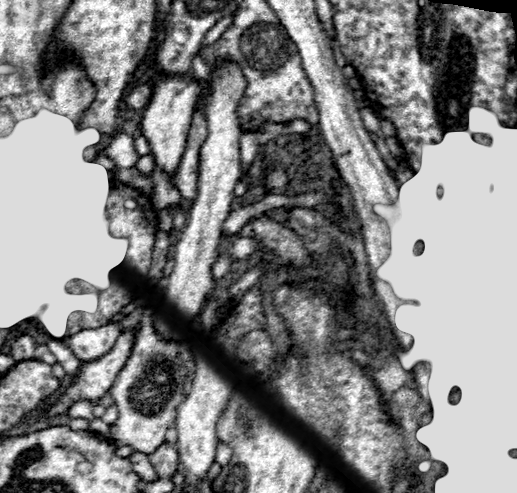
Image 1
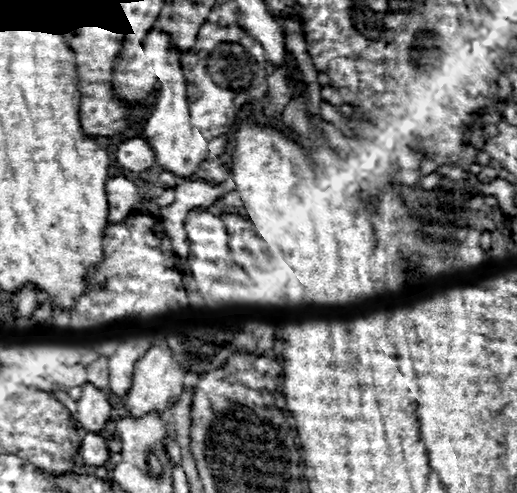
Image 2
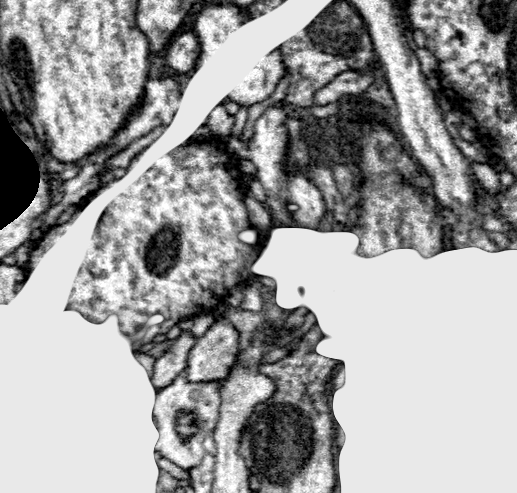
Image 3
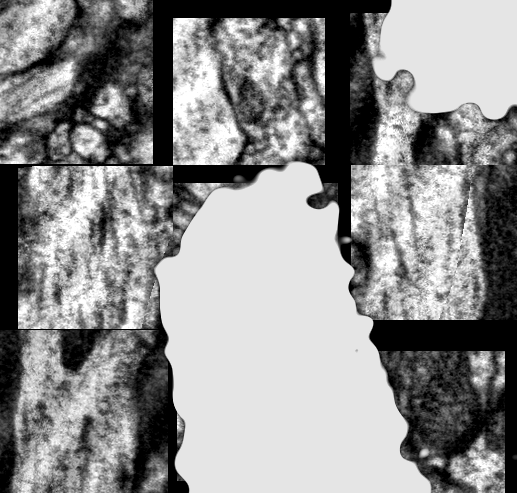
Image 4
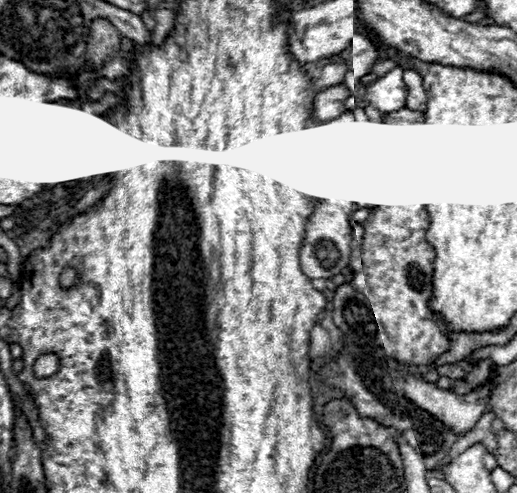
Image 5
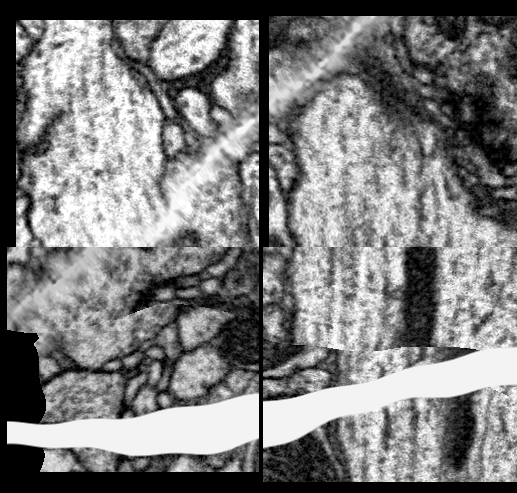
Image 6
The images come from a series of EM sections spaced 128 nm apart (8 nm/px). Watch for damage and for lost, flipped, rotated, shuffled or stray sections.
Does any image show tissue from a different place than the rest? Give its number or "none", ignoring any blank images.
none

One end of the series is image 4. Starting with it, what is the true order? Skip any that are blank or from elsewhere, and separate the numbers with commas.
4, 5, 6, 2, 3, 1

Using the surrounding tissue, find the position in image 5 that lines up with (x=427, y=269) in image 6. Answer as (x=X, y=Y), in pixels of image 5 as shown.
(x=166, y=308)

